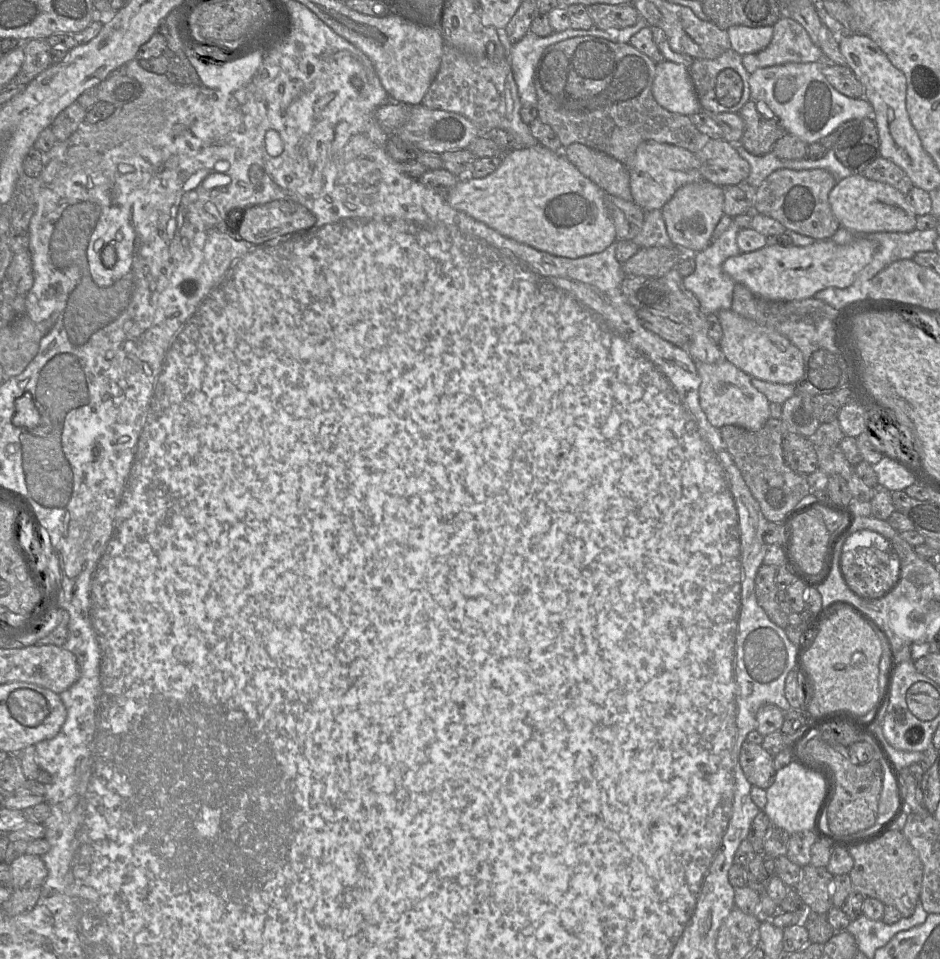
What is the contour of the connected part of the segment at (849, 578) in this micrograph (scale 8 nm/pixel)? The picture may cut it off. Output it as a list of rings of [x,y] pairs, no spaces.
[[[862,530],[850,535],[843,545],[840,568],[848,587],[864,599],[878,599],[886,595],[898,582],[900,561],[891,543],[881,534]]]

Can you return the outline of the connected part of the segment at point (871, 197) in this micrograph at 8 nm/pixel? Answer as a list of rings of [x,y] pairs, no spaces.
[[[862,174],[838,181],[829,194],[833,215],[840,224],[858,235],[876,232],[910,232],[916,229],[916,214],[908,204],[906,196],[896,188],[869,180]]]

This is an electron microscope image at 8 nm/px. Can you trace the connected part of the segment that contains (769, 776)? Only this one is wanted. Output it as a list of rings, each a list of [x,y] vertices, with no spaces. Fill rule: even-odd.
[[[745,741],[740,749],[740,764],[752,786],[767,789],[774,781],[773,757],[762,745]]]

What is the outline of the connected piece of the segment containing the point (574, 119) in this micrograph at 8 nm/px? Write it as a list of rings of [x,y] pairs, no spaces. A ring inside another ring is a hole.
[[[595,36],[573,37],[557,42],[544,50],[534,72],[534,85],[537,93],[538,118],[553,129],[564,148],[570,146],[573,143],[580,143],[595,150],[606,153],[621,161],[625,165],[634,155],[637,147],[645,141],[672,144],[685,148],[696,154],[704,147],[710,138],[707,135],[701,133],[695,127],[689,116],[670,112],[656,102],[652,93],[652,87],[656,74],[657,64],[658,63],[652,61],[648,56],[637,50],[630,43],[614,43],[605,38]]]

